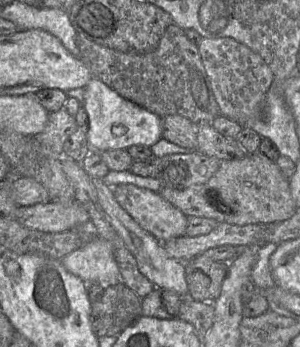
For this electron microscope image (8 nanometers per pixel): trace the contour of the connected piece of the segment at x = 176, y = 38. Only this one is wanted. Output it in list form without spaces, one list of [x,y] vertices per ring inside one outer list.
[[[174,23],[166,28],[157,47],[149,53],[116,51],[79,33],[76,35],[76,44],[80,51],[80,60],[93,77],[101,80],[123,98],[161,118],[179,115],[194,124],[212,124],[221,115],[198,46],[187,38],[184,29]]]

